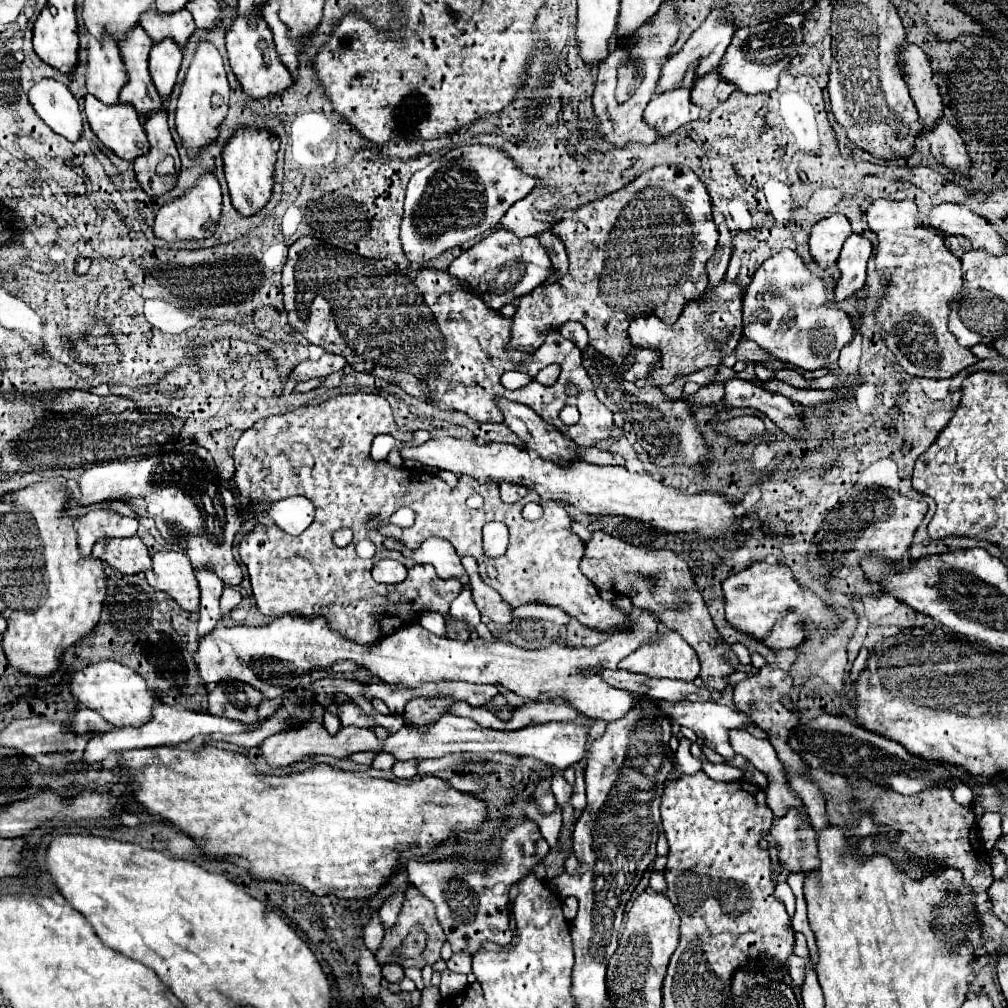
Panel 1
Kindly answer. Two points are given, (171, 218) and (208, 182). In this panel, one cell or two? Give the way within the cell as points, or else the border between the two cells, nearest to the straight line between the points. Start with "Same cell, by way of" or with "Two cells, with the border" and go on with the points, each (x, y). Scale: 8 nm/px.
Same cell, by way of (193, 201)

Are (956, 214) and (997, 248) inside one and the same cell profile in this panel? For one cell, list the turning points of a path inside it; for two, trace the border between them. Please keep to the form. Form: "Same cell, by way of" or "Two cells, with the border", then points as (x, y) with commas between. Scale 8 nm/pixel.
Same cell, by way of (983, 232)

